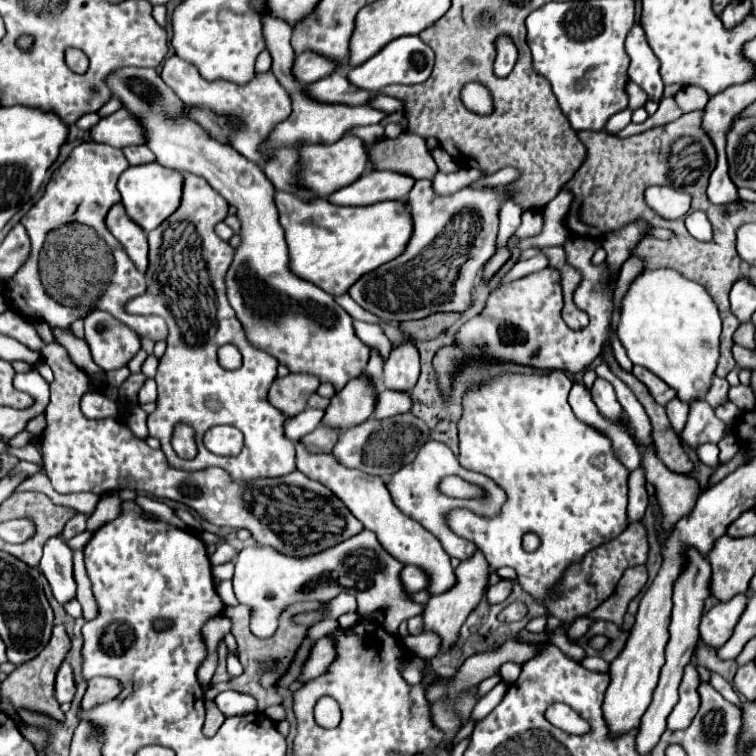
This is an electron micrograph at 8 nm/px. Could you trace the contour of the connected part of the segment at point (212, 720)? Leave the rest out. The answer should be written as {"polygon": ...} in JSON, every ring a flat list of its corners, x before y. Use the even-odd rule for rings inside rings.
{"polygon":[[207,701,205,707,207,707,207,719,205,719,203,733,205,733,207,737,213,737,213,735,219,731,219,727,223,725,225,717,223,717,223,713,217,709,217,705,213,705,213,701]]}

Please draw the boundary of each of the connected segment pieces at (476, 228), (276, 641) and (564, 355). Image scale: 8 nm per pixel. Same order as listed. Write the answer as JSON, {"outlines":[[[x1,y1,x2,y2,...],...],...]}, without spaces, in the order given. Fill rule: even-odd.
{"outlines":[[[429,179,417,181,409,193,413,235,405,251,393,261,357,279,353,285,353,291,349,289,349,295,353,295,353,301,357,305,361,305,373,315,379,315,383,321,411,321,411,319,425,319,439,311,459,311,459,313,465,311,471,303,471,289,473,289,475,273,485,265,485,261,489,261,489,257,495,251,495,237,497,237,497,227,499,227,497,209,501,201,505,199,507,199,505,195,499,195,491,187,461,189,453,195,439,197,433,193]],[[293,603,289,607,283,609,283,613,279,615,279,627,275,631,273,637,267,637,267,639,259,639,251,633,249,629,249,621,251,621,251,607,247,605,237,605,237,607,227,607,227,611,223,613,225,617,229,617,233,621,233,637,237,639,237,645,239,645,239,661,243,665,243,675,239,679,231,679,229,683,223,683,223,685,215,685,211,689,211,693,219,693,223,689,233,689,233,691,239,691,239,693,247,693,251,697,255,697,257,701,257,711,265,711,267,707,271,705,279,705,281,703,281,697,273,691,273,683,277,681,277,677,287,669,289,661,293,659,293,653,295,649,299,647,301,639,307,635,307,627,299,627,295,623,291,623,291,617,295,613,301,613,301,611,311,611,319,607,319,603]],[[571,237,565,243,567,247,567,263,581,273,581,283,575,290,573,299,575,304,583,309,591,323,583,331,571,331,565,321,561,319,561,287,559,287,559,273,555,269,545,267,543,271,531,273,523,279,517,279,509,285,495,289,485,309,469,319,457,331,457,341,451,345,443,345,433,357,433,369,437,373,437,387,441,395,449,393,451,381,455,373,467,361,481,361,481,363,497,363,509,361,527,365,541,371,567,371,567,373,583,373,589,365,599,357,603,349,603,341,609,335,609,327,613,321,613,285,607,285,603,275,605,267,591,265,591,257,597,251,597,241,589,237]]]}

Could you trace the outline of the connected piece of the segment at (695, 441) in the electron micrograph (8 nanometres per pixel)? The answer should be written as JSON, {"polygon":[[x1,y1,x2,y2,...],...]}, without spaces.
{"polygon":[[701,399,689,405,689,419,679,437,689,447,697,449,703,443,719,443,719,439,723,437,723,431,725,431,725,423,717,419,709,403]]}

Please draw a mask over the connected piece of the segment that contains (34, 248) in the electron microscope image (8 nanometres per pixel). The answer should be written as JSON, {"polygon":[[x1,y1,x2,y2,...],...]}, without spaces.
{"polygon":[[81,143,81,145,77,145,77,147,71,151,71,155,63,161,63,165,53,171,51,181,47,183,43,197,21,217,21,223,23,223,23,227,27,229,27,235,29,235,29,239,31,239,31,253,29,253,27,261,21,265,21,269,5,283,5,299,7,299,7,305,9,305,11,311,19,313,21,317,25,317,25,319,31,321,31,323,45,321,51,329,69,329,69,325,71,325,75,319,87,317,87,315,91,313,91,305,93,305,93,311,95,311,95,309,103,309,103,311,111,313,117,321,125,323,129,329,133,329,141,339,143,339,143,337,147,337,147,339,151,339,151,341,163,341,163,339,167,339,167,323,165,323,165,319,161,319,161,317,157,317,157,315,129,315,129,313,123,311,123,303,125,303,127,299,137,297,137,295,143,295,143,293,147,291,147,281,145,281,143,273,137,271,137,267,133,265,133,261,129,259,129,255,125,253,125,249,121,247,121,243,109,233,109,229,107,229,107,225,105,225,105,215,107,215,107,211,109,211,115,203,121,203,121,195,119,195,119,191,117,191,117,177,119,177,127,167,129,167,129,163,127,163,125,155,121,153,121,149,115,149,115,147,109,147,109,145,101,145,101,143]]}

